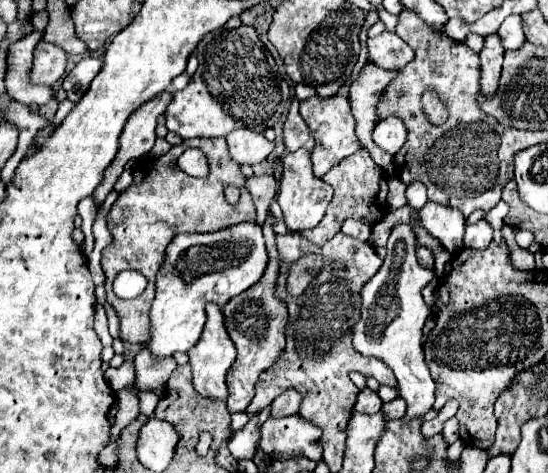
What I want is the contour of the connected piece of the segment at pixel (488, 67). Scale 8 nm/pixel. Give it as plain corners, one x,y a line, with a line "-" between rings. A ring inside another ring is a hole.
486,36
484,48
480,52
480,94
492,98
498,92
498,80
502,70
502,56
504,48
498,36

